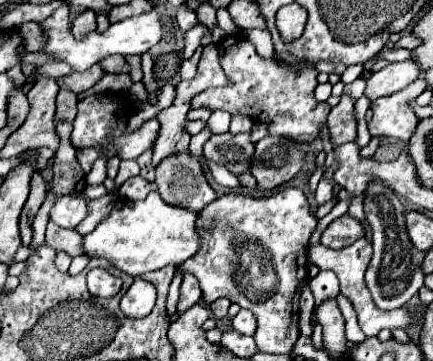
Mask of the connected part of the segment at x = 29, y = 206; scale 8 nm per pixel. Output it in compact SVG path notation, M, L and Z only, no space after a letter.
M35 173L31 177L31 193L29 193L29 199L23 207L23 213L21 213L21 223L19 223L19 229L21 229L21 239L23 239L23 245L29 245L31 239L33 239L33 219L41 207L41 203L44 202L47 195L47 186L43 177L39 173Z

